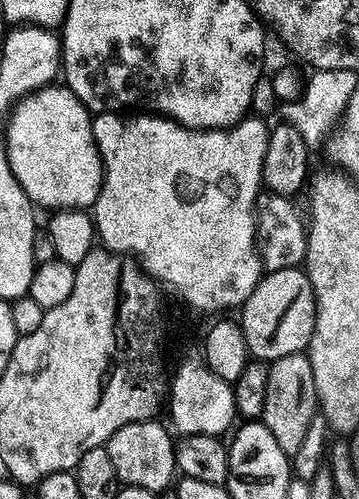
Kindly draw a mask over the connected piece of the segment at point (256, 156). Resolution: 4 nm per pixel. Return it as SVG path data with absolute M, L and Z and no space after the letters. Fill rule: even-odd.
M109 111L97 113L92 118L92 134L96 140L96 149L100 153L100 161L104 165L104 181L100 185L100 193L96 197L94 206L94 224L97 232L108 229L108 227L118 227L118 229L124 227L128 231L140 233L140 249L146 253L148 259L156 257L156 259L162 261L162 265L166 265L166 273L172 273L169 281L218 281L218 283L220 281L232 281L236 285L236 289L244 289L244 293L252 291L262 276L260 257L256 251L254 208L257 196L262 189L264 160L266 159L266 147L268 146L270 132L269 126L254 115L245 116L229 129L209 129L207 131L185 129L177 121L169 121L163 115L151 115L152 117L128 116L132 115L125 115L120 111ZM210 191L212 191L212 205L196 205L206 195L210 195ZM226 191L228 191L228 221L214 221L216 207L218 207L216 193L224 195L224 201L226 201Z

